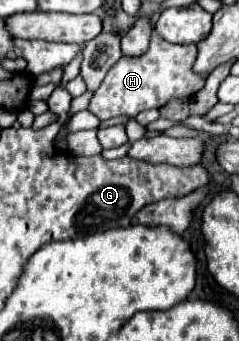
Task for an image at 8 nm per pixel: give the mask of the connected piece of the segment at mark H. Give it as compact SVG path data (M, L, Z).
M152 33L150 47L146 49L146 53L138 57L122 55L110 67L106 79L92 95L88 111L92 111L100 121L106 121L118 115L136 117L140 111L160 109L172 99L186 101L188 97L196 95L206 83L206 75L198 75L192 71L196 55L198 55L196 45L174 45L158 37L158 33Z

